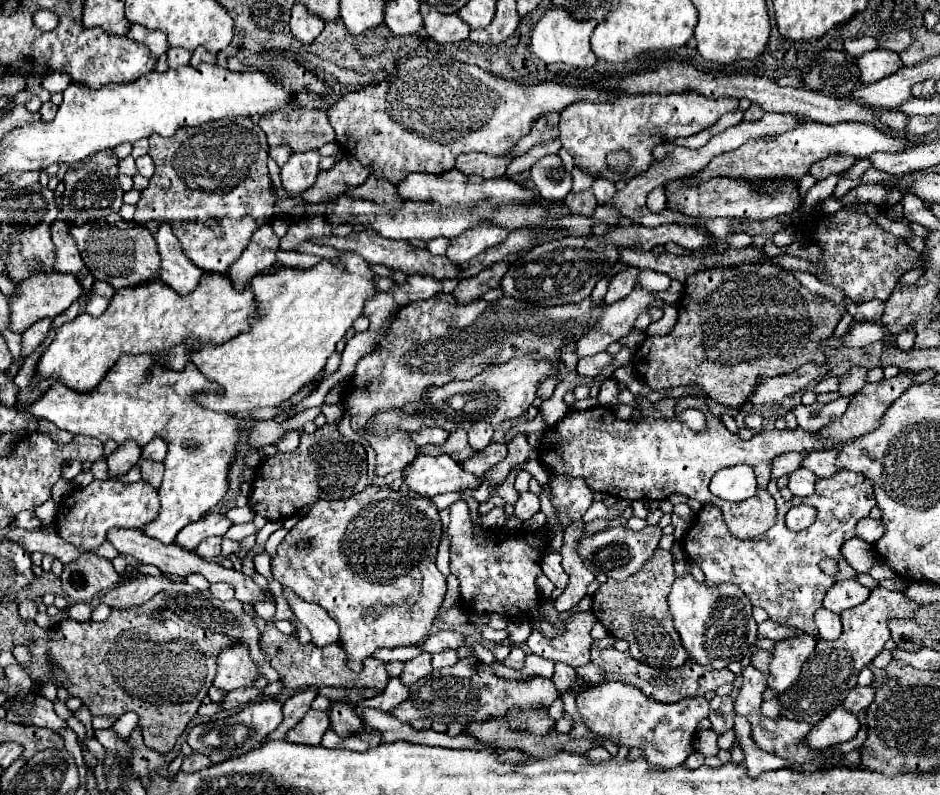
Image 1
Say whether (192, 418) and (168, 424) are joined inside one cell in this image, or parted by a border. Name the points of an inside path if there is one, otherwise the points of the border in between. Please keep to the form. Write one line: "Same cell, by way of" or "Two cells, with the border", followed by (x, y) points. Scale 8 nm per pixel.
Same cell, by way of (180, 425)

